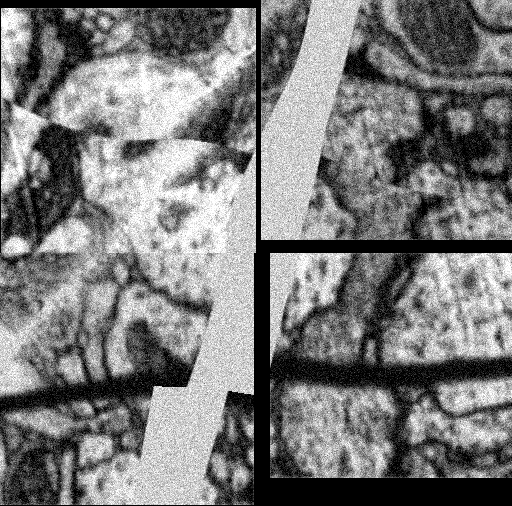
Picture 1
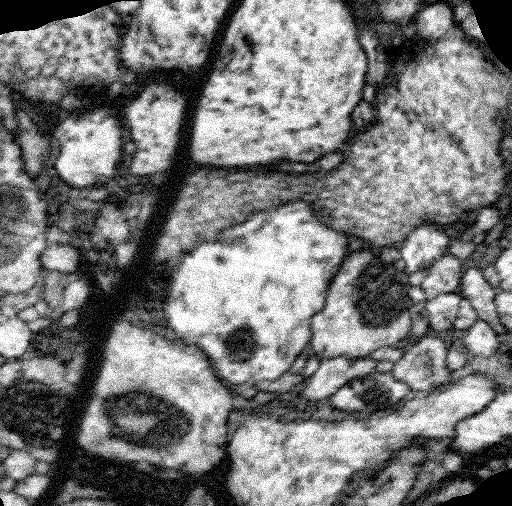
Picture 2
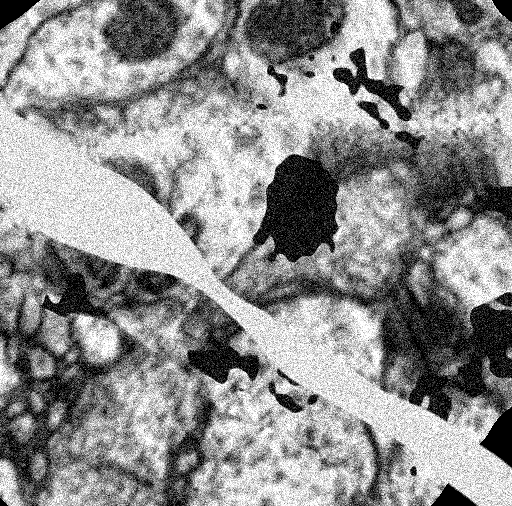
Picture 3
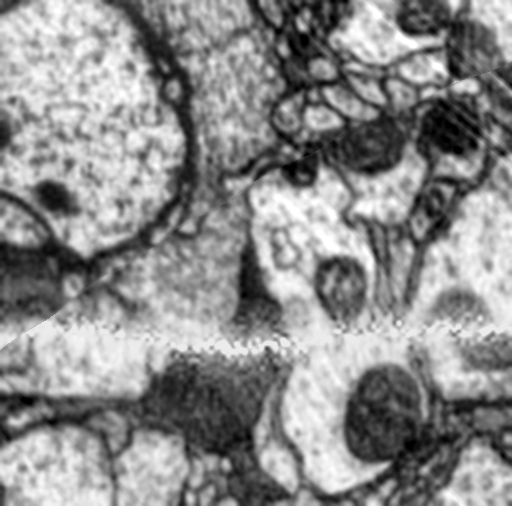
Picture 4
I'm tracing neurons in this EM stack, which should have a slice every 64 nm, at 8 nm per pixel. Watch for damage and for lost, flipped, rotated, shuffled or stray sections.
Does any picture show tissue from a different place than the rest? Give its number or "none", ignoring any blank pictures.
none

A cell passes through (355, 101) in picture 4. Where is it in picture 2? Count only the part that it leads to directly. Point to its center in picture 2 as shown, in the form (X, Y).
(444, 276)

